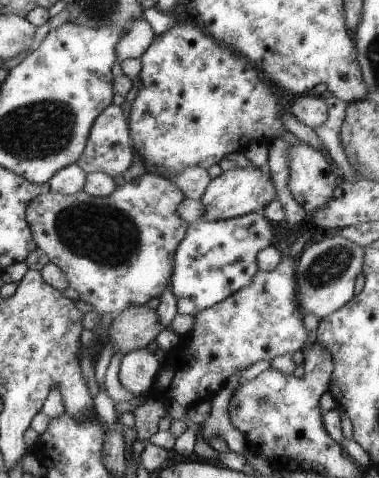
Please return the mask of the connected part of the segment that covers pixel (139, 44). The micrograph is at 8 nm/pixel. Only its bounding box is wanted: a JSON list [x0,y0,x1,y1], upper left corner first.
[114,18,154,62]

